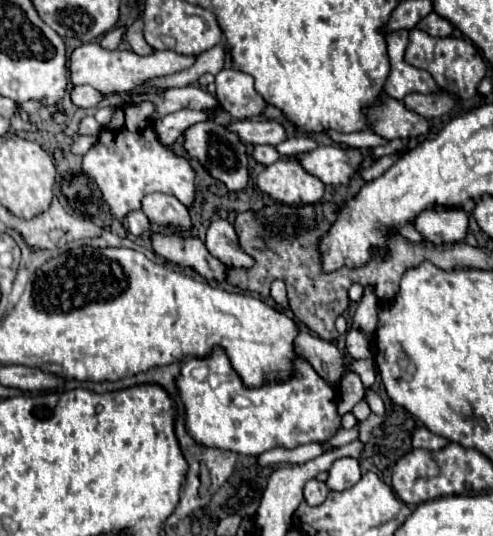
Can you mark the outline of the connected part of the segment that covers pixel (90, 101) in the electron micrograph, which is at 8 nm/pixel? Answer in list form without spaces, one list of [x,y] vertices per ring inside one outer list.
[[[79,85],[79,87],[71,87],[69,91],[71,95],[71,101],[73,105],[77,107],[85,107],[85,109],[91,109],[91,107],[97,107],[105,97],[103,93],[99,93],[97,89],[93,89],[91,85]]]

